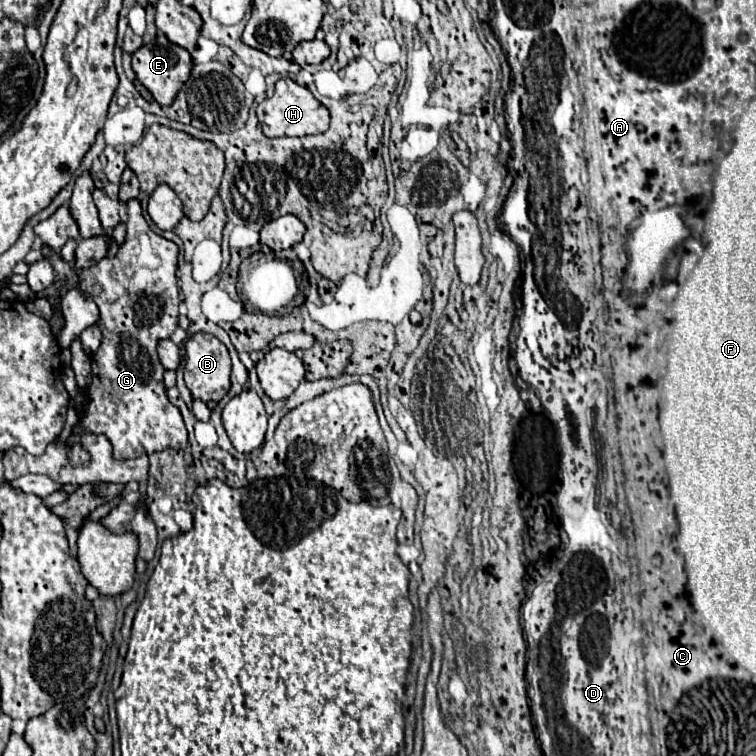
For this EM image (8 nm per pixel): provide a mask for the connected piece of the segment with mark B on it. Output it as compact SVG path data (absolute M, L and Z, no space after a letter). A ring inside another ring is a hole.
M194 333L184 343L182 357L184 357L184 381L192 397L208 403L208 401L220 401L228 393L232 363L230 363L228 349L216 337L212 337L210 333Z

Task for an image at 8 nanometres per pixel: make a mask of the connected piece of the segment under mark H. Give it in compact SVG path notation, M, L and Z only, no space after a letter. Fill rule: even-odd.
M280 79L276 83L274 95L258 105L256 117L266 137L302 137L324 133L328 129L328 109L322 107L306 87L298 85L292 79Z

